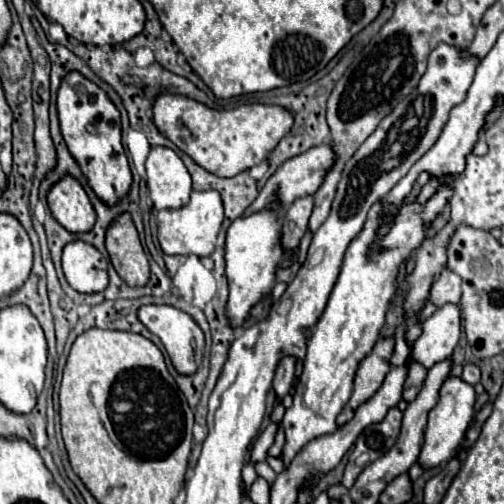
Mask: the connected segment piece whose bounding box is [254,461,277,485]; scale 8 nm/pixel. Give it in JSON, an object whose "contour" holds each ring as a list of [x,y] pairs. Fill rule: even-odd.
{"contour":[[[266,461],[259,462],[259,463],[254,464],[254,467],[256,469],[258,476],[263,477],[264,479],[268,481],[270,485],[272,485],[277,474],[269,466],[269,464]]]}

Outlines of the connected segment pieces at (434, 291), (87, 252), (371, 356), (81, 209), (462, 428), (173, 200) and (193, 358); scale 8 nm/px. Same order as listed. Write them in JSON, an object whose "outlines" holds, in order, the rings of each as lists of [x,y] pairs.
{"outlines":[[[[444,269],[430,289],[430,301],[436,307],[442,307],[444,303],[460,303],[462,297],[460,283],[462,279],[452,269]]],[[[72,241],[62,253],[64,277],[78,293],[98,293],[108,285],[106,259],[102,253],[84,241]]],[[[382,337],[376,341],[374,349],[360,361],[356,377],[354,377],[354,391],[346,407],[340,411],[336,423],[342,425],[352,419],[356,407],[370,399],[382,385],[386,373],[390,371],[390,357],[394,353],[394,337]]],[[[64,175],[58,183],[52,185],[48,191],[48,205],[54,219],[68,231],[82,233],[94,227],[94,207],[84,187],[72,175]]],[[[448,377],[440,389],[440,399],[436,403],[436,407],[430,411],[428,417],[428,425],[424,431],[424,445],[418,457],[418,463],[424,469],[436,467],[436,465],[444,465],[452,459],[452,455],[456,453],[458,445],[464,439],[464,433],[474,417],[474,401],[476,401],[476,391],[470,383],[466,383],[462,377]]],[[[150,149],[146,159],[146,177],[154,209],[178,209],[188,203],[192,179],[182,159],[172,149]]],[[[142,305],[138,309],[138,319],[148,327],[148,331],[152,331],[154,335],[160,337],[160,341],[164,343],[164,347],[172,359],[172,365],[178,373],[190,375],[198,369],[198,365],[202,361],[202,353],[204,353],[204,333],[188,313],[184,313],[172,305]]]]}

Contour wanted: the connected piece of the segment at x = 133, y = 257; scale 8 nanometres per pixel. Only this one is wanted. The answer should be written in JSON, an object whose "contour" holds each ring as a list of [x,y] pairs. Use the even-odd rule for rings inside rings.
{"contour":[[[120,213],[106,229],[106,249],[118,275],[130,287],[146,285],[150,267],[130,213]]]}

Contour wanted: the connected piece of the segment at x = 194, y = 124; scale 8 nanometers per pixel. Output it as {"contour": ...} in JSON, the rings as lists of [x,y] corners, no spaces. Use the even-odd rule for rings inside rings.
{"contour":[[[160,95],[154,103],[154,125],[158,131],[218,177],[234,177],[268,159],[278,141],[292,129],[292,123],[294,113],[280,105],[254,103],[232,111],[216,111],[182,95]]]}

